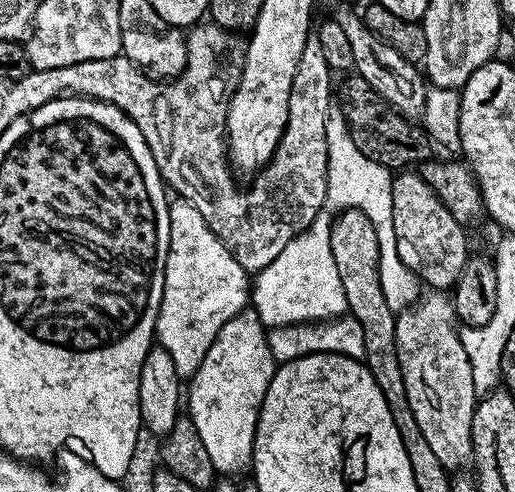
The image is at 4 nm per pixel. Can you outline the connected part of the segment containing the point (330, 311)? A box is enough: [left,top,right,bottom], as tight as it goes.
[253,109,423,328]

